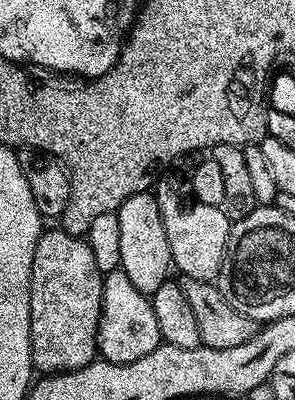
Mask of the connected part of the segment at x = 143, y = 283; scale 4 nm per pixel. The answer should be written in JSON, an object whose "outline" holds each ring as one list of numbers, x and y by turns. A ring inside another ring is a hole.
{"outline":[[145,192,130,196,118,211,118,228,122,228,122,260,120,269,130,276,130,281,138,292,151,295,162,288,162,284,169,281,173,273,170,244,166,244,166,228,162,224,162,216,158,208,155,193]]}

